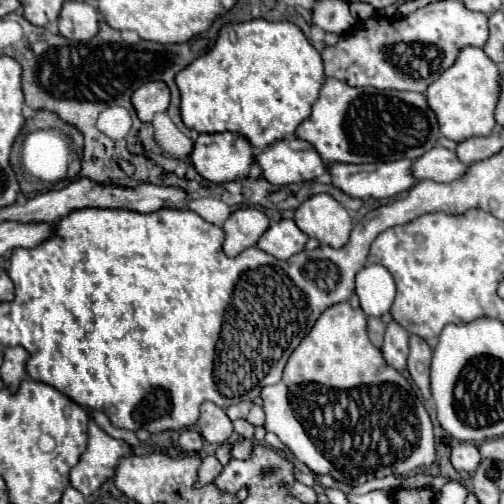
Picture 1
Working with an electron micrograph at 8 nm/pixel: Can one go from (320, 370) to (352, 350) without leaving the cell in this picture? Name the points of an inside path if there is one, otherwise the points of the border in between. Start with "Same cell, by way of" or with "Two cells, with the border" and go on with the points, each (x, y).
Same cell, by way of (347, 360)

